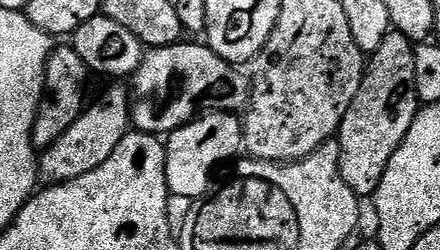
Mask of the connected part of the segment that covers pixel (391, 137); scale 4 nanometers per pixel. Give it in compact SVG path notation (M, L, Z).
M390 31L379 43L379 47L368 58L365 76L361 79L361 86L341 120L339 130L339 144L341 147L341 177L355 191L358 198L369 199L376 193L379 183L383 179L383 171L395 155L395 151L403 143L411 123L417 118L419 102L417 100L417 72L415 71L415 45L409 38L396 31Z

